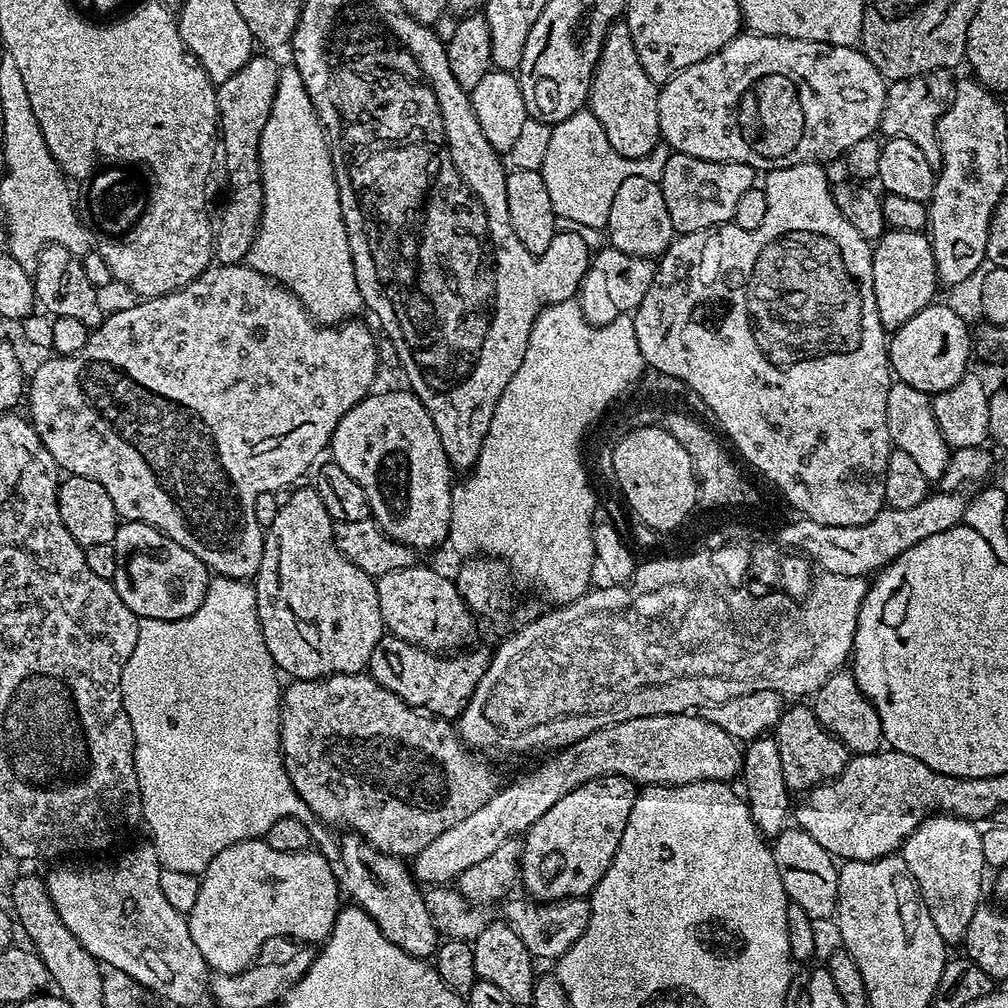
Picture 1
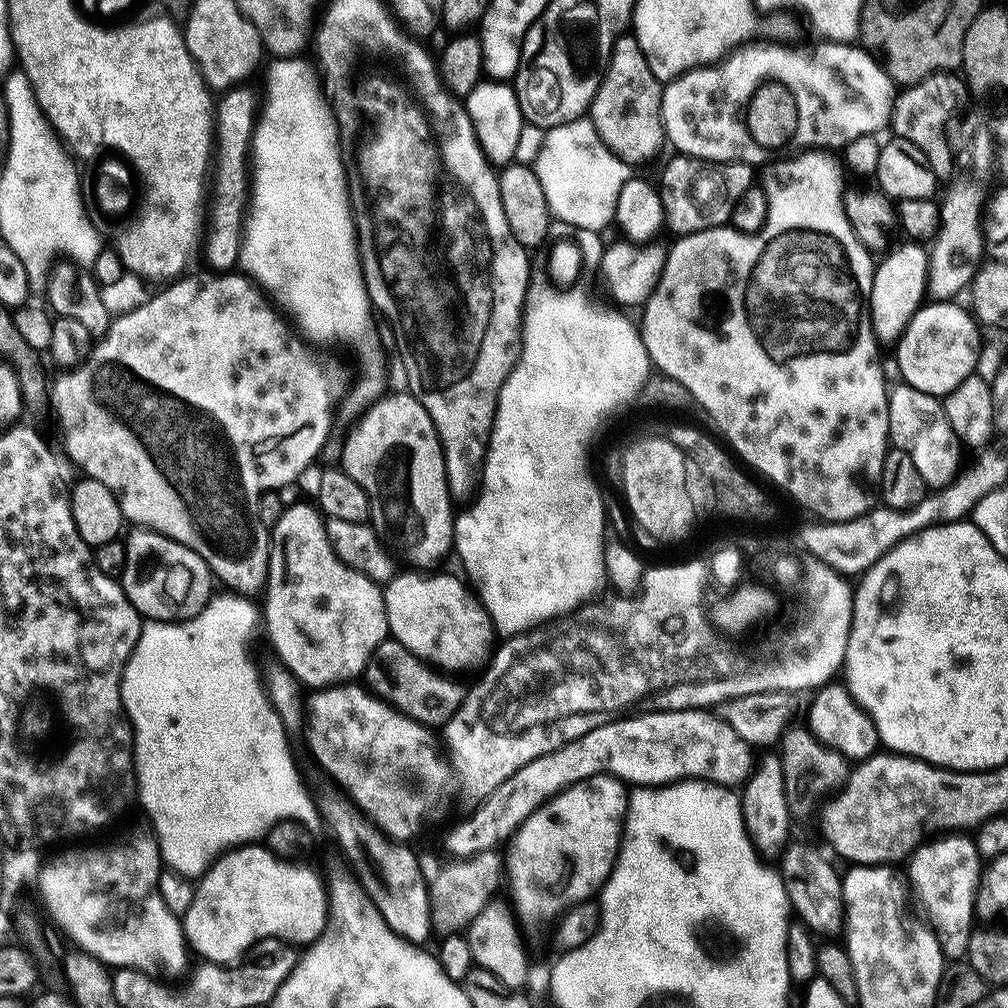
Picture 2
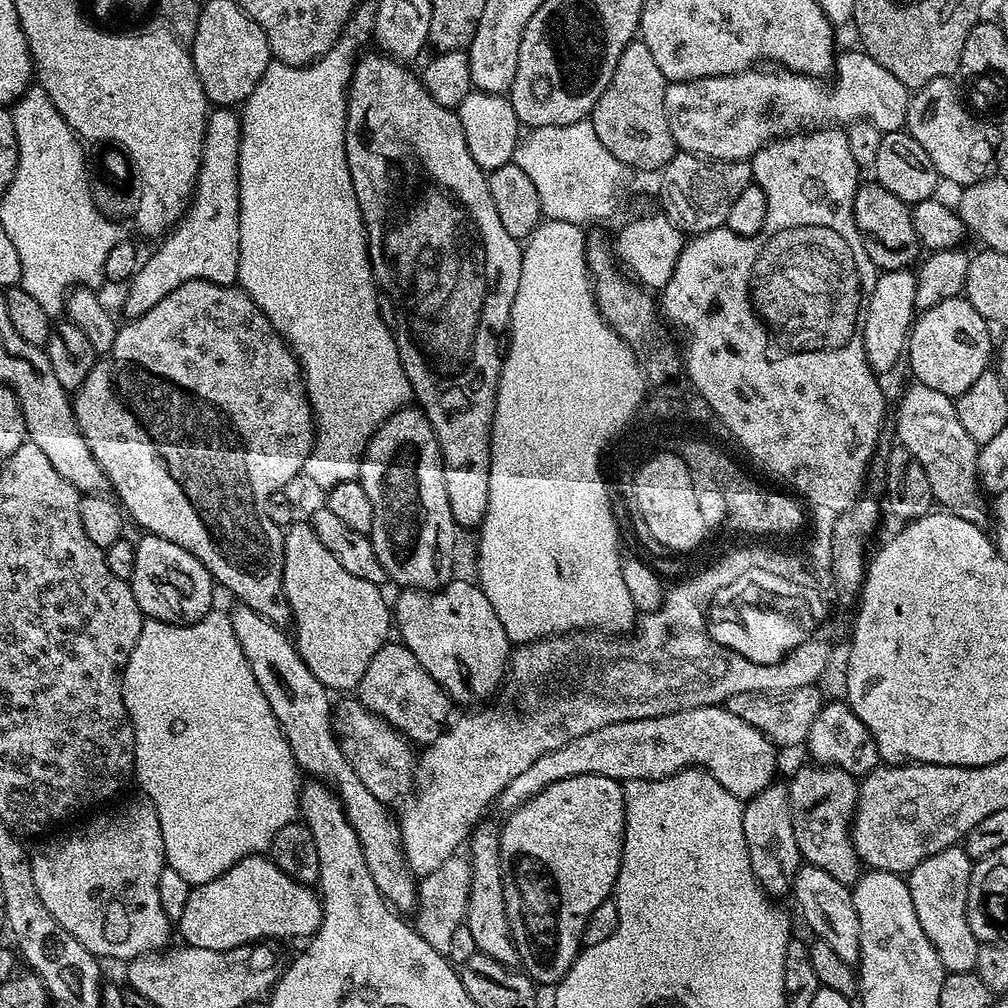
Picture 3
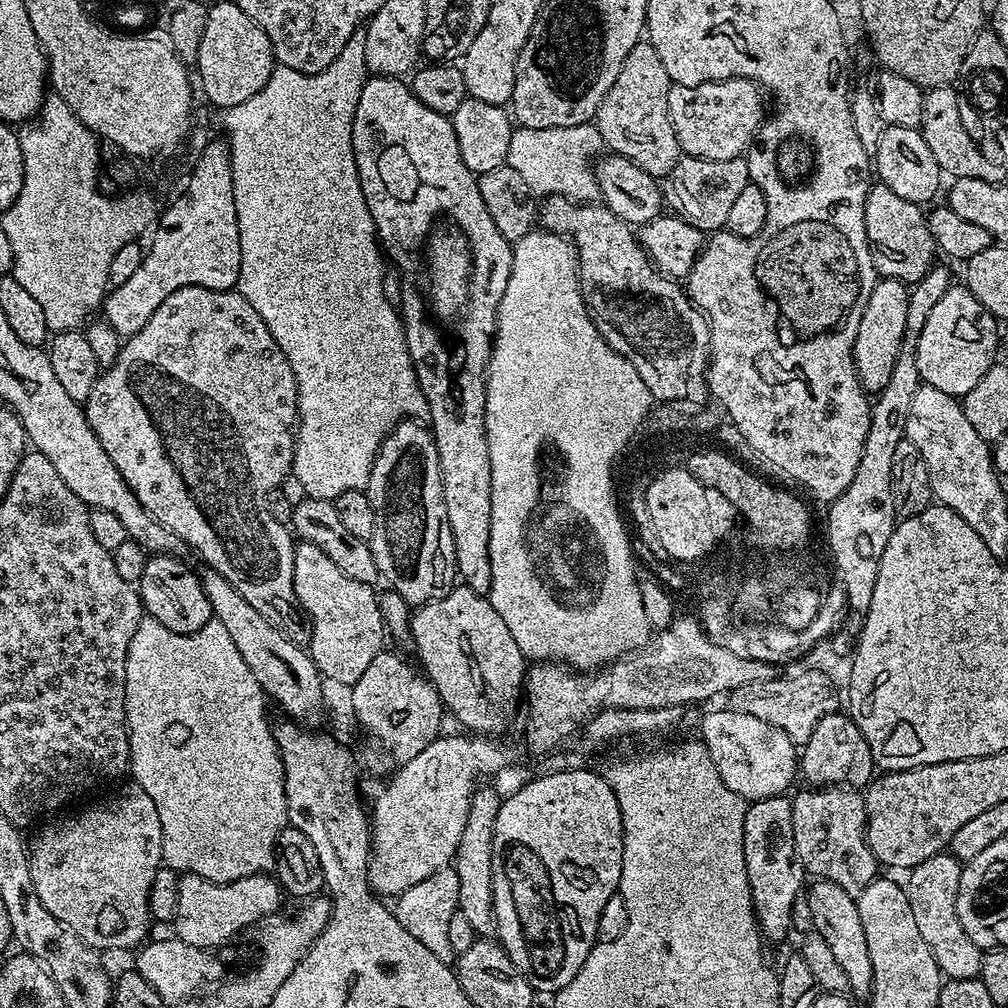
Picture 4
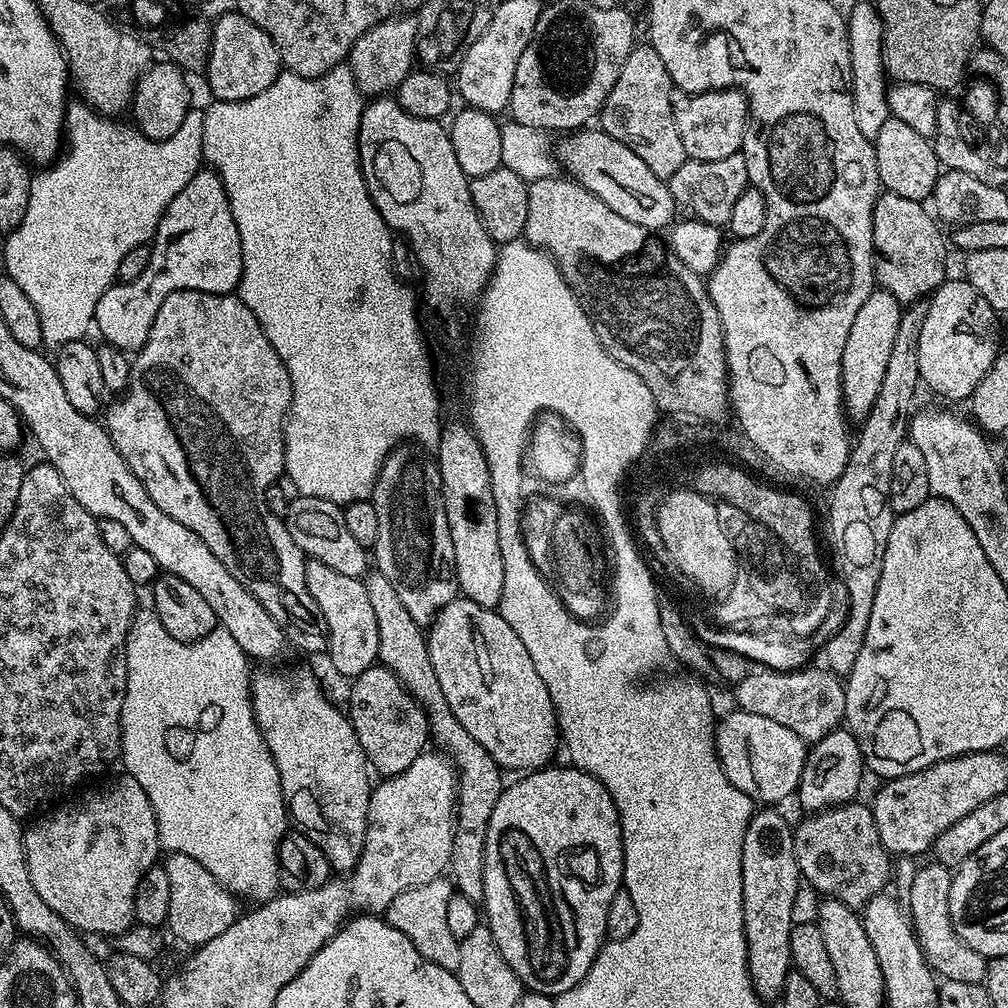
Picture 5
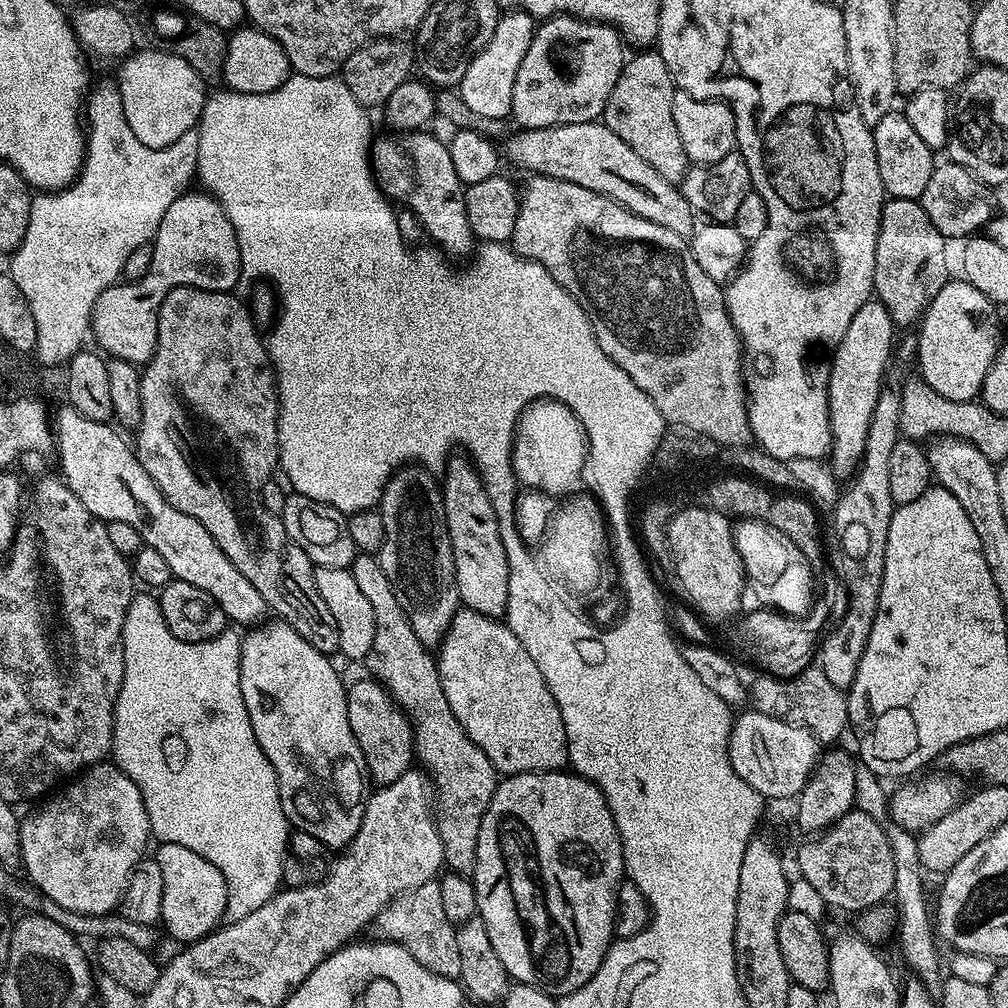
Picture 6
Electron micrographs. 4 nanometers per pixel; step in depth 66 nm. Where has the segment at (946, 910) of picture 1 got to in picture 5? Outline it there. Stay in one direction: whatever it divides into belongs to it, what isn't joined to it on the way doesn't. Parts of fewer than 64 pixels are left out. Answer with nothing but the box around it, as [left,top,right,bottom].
[906,863,989,984]

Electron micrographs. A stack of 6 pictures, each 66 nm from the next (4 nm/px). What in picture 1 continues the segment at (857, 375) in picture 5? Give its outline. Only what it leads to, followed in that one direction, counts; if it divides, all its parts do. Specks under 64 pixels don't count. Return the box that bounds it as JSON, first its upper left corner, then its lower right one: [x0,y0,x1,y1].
[872,231,937,330]

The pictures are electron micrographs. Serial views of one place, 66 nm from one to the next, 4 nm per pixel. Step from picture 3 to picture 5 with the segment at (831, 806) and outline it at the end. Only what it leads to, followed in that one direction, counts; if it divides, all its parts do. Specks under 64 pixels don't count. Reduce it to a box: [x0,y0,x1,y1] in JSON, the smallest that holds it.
[792,802,894,910]

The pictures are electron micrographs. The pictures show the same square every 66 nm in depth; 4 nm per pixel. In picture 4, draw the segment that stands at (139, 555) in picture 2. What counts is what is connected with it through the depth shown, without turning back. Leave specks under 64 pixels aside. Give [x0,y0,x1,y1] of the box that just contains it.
[138,554,213,636]

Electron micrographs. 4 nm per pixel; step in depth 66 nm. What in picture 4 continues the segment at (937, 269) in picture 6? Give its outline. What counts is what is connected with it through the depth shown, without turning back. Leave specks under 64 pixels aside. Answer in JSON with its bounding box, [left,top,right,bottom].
[864,182,938,286]

